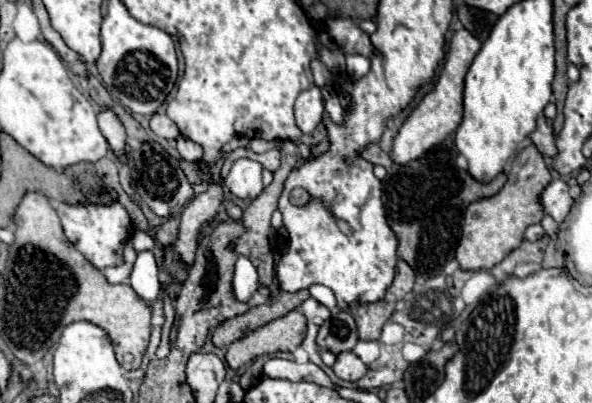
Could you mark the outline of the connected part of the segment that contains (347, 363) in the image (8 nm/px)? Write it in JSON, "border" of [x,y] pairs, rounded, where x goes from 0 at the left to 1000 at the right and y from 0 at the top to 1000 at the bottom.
{"border":[[[573,873],[569,878],[569,898],[563,903],[563,923],[576,943],[593,943],[596,948],[596,943],[606,943],[606,938],[617,933],[620,908],[596,873]]]}

